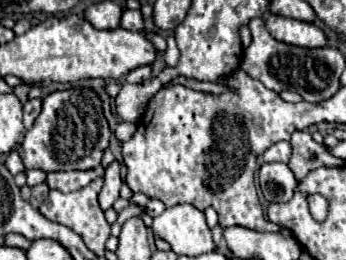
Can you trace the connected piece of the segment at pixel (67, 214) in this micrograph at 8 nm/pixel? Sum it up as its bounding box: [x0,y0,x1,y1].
[40,178,110,242]

